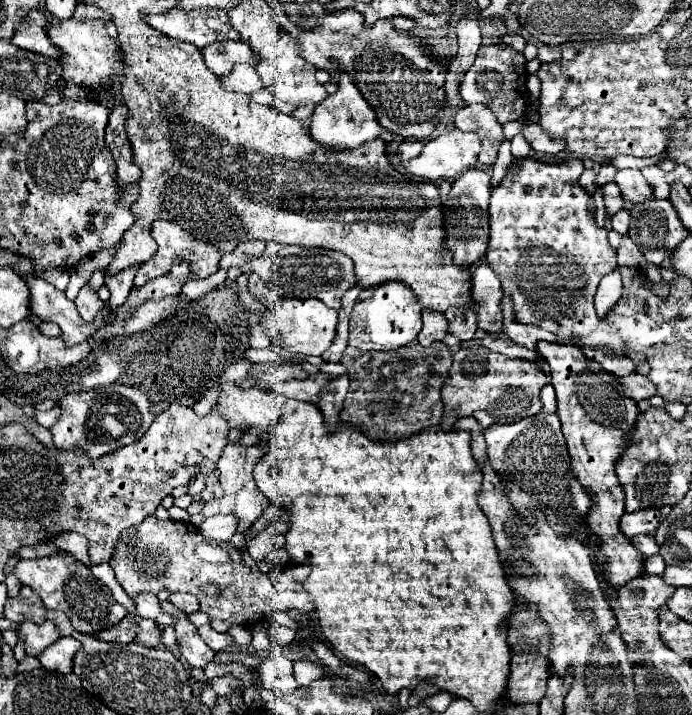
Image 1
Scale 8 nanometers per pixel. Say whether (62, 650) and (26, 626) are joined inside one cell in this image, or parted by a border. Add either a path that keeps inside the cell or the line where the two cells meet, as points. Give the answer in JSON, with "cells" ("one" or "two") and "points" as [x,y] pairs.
{"cells":"two","points":[[38,658],[47,647],[60,641],[62,636]]}

